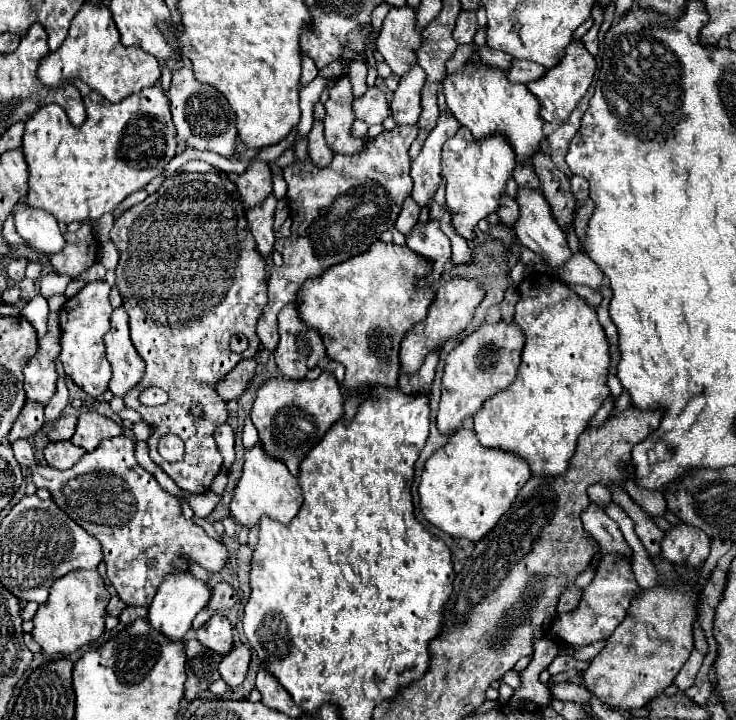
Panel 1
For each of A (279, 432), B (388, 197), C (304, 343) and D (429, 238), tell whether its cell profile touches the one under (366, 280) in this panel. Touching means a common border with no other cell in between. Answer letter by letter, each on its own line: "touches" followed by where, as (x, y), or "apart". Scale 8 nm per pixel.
A: touches (343, 400)
B: touches (335, 265)
C: touches (310, 327)
D: touches (422, 274)

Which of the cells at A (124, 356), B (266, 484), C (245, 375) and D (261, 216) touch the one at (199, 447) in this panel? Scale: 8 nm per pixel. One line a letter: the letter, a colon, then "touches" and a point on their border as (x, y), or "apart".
A: touches (135, 348)
B: apart
C: touches (225, 375)
D: touches (253, 238)

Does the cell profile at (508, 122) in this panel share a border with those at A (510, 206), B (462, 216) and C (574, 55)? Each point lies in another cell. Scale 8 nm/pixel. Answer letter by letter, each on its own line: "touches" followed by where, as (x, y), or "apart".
A: apart
B: touches (493, 136)
C: touches (537, 100)

